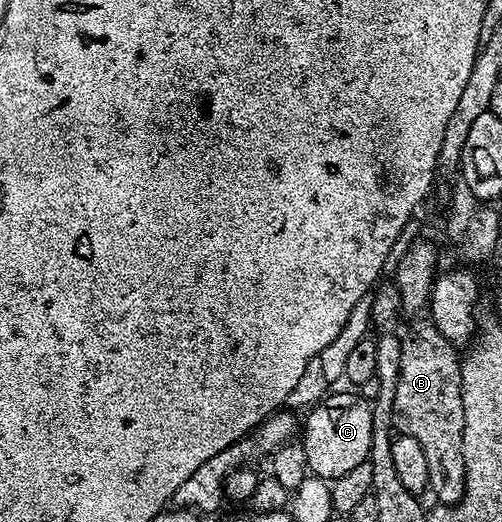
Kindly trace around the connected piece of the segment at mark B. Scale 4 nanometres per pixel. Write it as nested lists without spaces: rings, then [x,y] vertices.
[[[428,319],[410,326],[401,336],[399,378],[395,386],[393,427],[402,436],[415,438],[423,446],[427,457],[430,493],[437,495],[437,504],[458,504],[465,493],[465,467],[463,466],[463,390],[461,389],[461,362],[458,345],[452,344]]]

